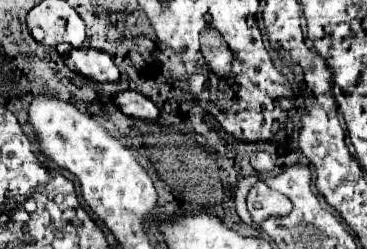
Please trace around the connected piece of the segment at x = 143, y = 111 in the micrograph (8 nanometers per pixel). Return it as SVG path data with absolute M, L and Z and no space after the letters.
M123 91L115 97L115 103L129 117L135 117L141 121L157 121L159 119L159 109L141 93Z

